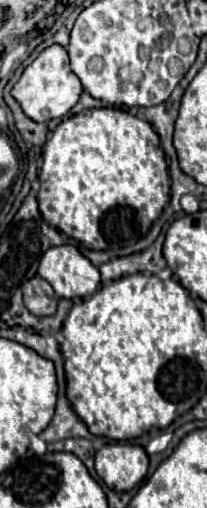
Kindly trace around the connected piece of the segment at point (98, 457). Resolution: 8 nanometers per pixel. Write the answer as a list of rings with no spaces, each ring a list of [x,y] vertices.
[[[115,442],[105,444],[95,454],[95,470],[99,478],[115,492],[129,492],[147,474],[149,456],[137,444]]]

